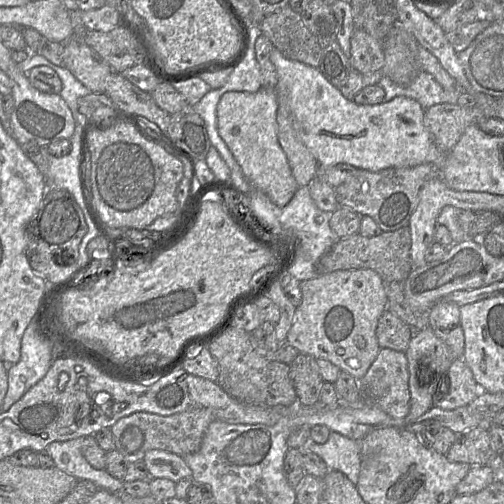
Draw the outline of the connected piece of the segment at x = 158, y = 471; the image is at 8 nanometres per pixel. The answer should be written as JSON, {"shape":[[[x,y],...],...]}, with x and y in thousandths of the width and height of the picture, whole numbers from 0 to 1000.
{"shape":[[[296,893],[284,917],[298,948],[329,948],[345,958],[363,948],[379,948],[381,935],[363,907],[319,893]]]}

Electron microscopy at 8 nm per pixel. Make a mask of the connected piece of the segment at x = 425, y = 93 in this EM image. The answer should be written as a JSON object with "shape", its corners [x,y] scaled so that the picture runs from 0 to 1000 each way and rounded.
{"shape":[[[833,139],[808,171],[794,171],[768,151],[760,151],[750,169],[764,181],[764,202],[788,190],[806,190],[829,200],[843,218],[865,206],[903,206],[911,185],[917,183],[907,167],[903,181],[887,181],[851,143],[839,139]]]}

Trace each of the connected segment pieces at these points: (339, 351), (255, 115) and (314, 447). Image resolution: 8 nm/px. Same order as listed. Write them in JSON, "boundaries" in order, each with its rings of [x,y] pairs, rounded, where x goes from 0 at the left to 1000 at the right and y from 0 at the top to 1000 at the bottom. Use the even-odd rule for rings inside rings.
{"boundaries":[[[[736,534],[669,536],[595,558],[597,597],[585,611],[567,675],[593,700],[651,714],[712,754],[754,692],[746,649],[768,613],[764,562]]],[[[518,175],[504,185],[454,181],[431,208],[431,254],[494,363],[528,385],[540,403],[562,411],[591,367],[552,280],[550,218],[552,196],[542,175]]],[[[657,855],[647,877],[629,881],[615,875],[603,893],[633,905],[653,933],[675,935],[708,960],[716,919],[714,875]]]]}

